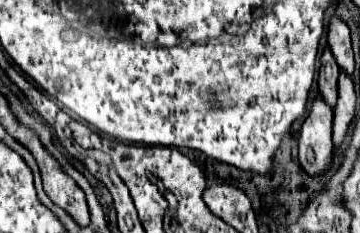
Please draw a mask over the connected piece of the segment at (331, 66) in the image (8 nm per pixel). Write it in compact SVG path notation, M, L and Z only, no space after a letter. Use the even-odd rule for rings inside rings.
M325 47L321 55L321 67L319 67L319 93L331 107L335 107L337 101L337 75L339 75L339 65L331 49Z

